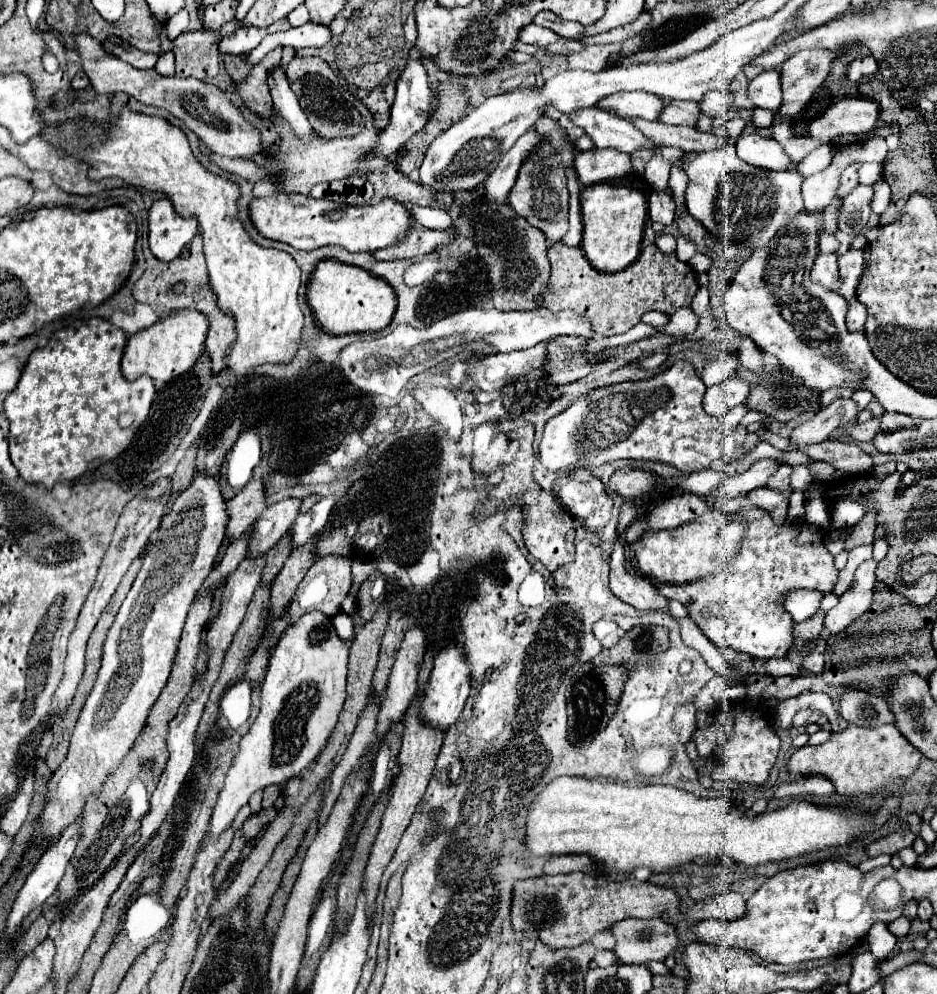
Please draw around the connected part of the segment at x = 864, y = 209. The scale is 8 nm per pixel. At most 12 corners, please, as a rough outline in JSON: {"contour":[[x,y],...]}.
{"contour":[[856,185],[842,199],[838,229],[858,235],[872,215],[872,187]]}

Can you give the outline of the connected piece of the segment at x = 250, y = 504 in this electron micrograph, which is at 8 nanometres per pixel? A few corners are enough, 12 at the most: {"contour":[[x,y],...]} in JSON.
{"contour":[[262,479],[226,501],[226,535],[248,531],[266,507]]}

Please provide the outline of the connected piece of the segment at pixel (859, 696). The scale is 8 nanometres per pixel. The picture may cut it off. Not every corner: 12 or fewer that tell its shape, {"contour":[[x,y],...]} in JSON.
{"contour":[[848,687],[840,715],[854,725],[894,723],[886,699]]}

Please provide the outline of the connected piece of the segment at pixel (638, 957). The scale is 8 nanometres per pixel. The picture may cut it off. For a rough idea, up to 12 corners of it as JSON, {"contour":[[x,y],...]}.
{"contour":[[662,919],[612,925],[620,965],[662,961],[678,945]]}

